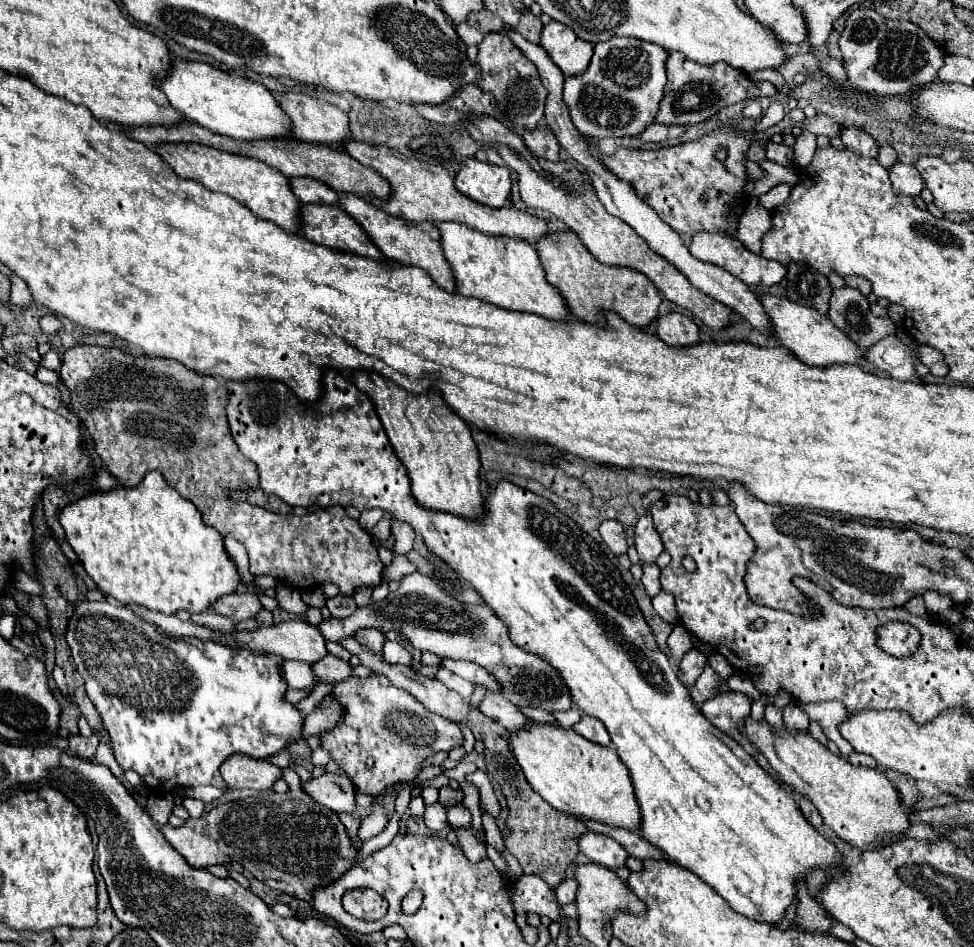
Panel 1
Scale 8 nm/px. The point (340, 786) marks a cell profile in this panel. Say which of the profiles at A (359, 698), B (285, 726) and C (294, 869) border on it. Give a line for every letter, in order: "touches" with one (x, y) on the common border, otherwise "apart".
A: touches (350, 780)
B: apart
C: touches (319, 802)

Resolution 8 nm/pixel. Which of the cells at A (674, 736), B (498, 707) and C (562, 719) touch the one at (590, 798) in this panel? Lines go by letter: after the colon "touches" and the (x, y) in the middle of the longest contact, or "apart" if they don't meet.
A: touches (631, 783)
B: touches (521, 728)
C: touches (561, 726)

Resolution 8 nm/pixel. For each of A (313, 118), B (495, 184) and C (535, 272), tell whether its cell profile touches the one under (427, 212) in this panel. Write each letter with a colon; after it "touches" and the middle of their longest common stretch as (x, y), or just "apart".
A: touches (342, 141)
B: touches (475, 200)
C: touches (484, 232)

